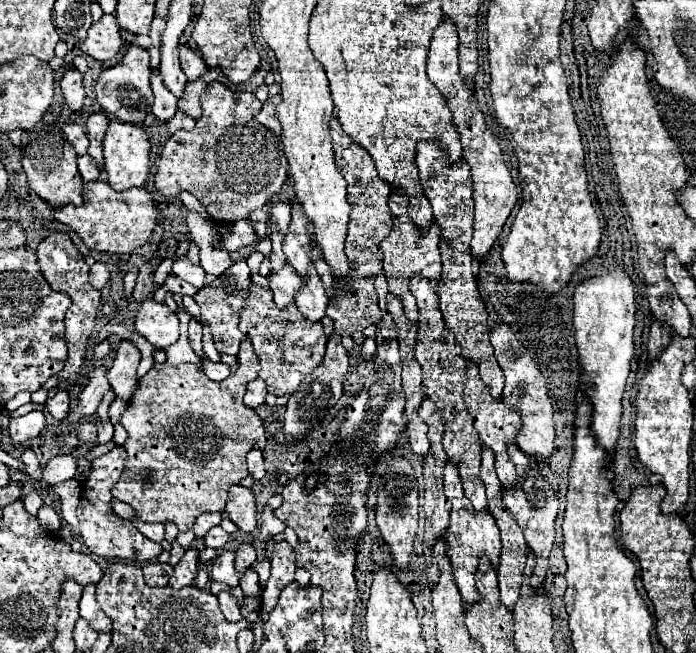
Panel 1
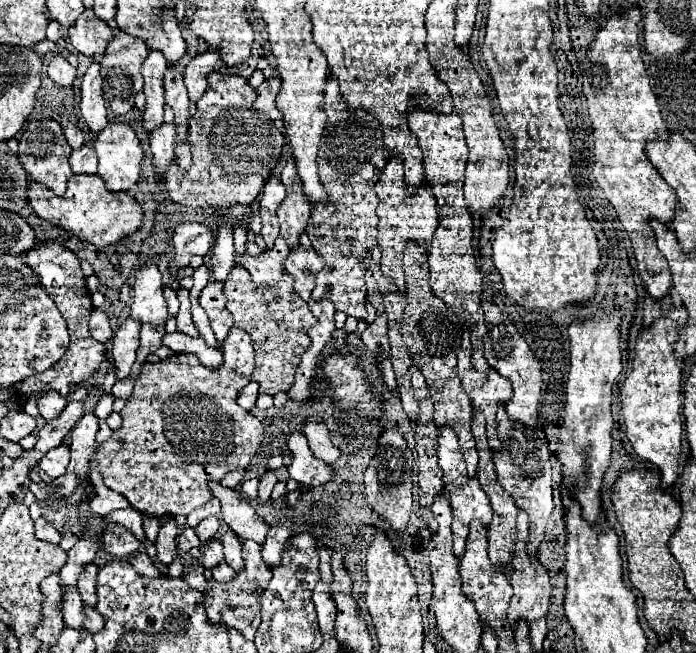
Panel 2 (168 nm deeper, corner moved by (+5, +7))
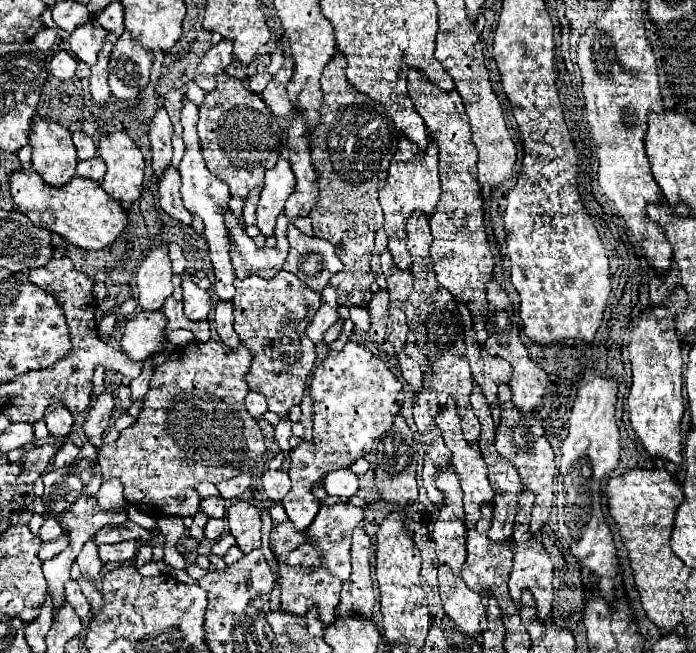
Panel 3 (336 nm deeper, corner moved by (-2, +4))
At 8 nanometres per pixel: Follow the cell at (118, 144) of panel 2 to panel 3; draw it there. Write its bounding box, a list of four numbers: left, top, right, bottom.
[98,133,144,203]

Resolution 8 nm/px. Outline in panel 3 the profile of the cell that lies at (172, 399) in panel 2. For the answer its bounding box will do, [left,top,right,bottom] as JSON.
[98,339,266,519]

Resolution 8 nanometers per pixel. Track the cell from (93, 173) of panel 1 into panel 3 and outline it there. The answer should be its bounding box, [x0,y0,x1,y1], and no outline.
[76,157,104,181]

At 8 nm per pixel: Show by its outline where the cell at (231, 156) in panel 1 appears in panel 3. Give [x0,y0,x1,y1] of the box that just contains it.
[198,73,284,201]

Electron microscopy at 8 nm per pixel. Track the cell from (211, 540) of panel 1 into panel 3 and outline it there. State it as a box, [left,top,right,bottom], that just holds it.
[204,519,226,541]

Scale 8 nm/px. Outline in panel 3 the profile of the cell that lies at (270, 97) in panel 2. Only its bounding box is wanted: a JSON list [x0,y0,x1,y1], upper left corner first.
[264,65,294,117]

